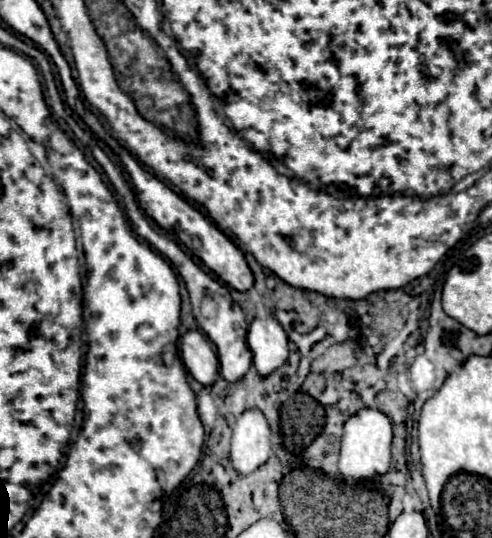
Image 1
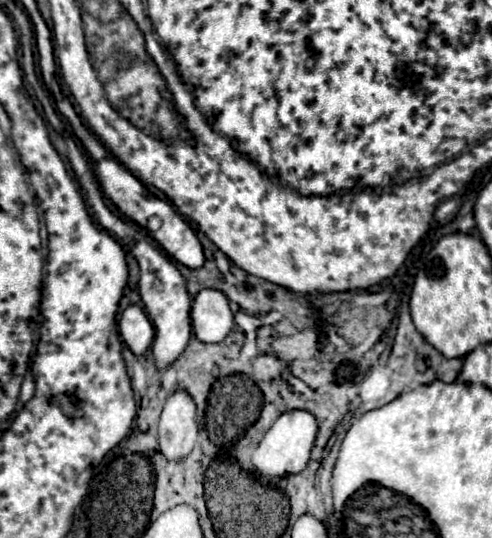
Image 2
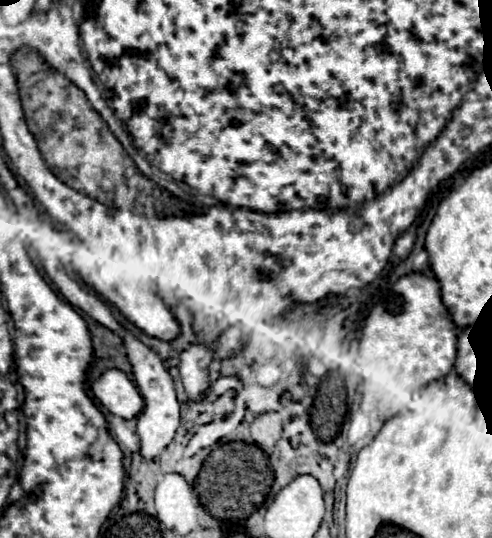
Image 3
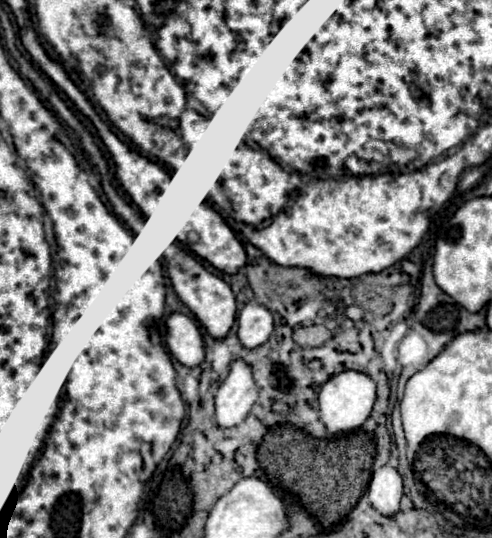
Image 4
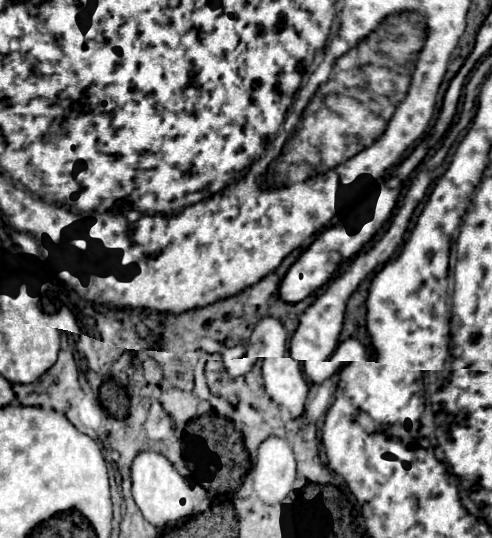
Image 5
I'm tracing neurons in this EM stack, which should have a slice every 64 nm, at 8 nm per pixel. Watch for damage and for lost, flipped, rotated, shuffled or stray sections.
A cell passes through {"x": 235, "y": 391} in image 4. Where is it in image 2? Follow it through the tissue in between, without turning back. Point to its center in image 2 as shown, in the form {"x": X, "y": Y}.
{"x": 177, "y": 433}

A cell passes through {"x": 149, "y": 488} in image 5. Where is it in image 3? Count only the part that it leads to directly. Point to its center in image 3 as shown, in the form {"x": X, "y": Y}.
{"x": 295, "y": 516}

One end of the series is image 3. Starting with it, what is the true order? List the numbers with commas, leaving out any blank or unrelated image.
3, 5, 2, 1, 4

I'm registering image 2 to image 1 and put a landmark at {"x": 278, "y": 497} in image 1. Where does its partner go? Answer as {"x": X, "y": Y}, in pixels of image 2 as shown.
{"x": 202, "y": 478}

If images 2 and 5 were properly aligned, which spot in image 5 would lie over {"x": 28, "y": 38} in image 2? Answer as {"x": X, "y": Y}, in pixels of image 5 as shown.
{"x": 470, "y": 89}

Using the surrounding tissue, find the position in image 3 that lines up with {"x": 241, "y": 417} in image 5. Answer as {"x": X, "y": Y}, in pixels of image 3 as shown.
{"x": 204, "y": 445}

